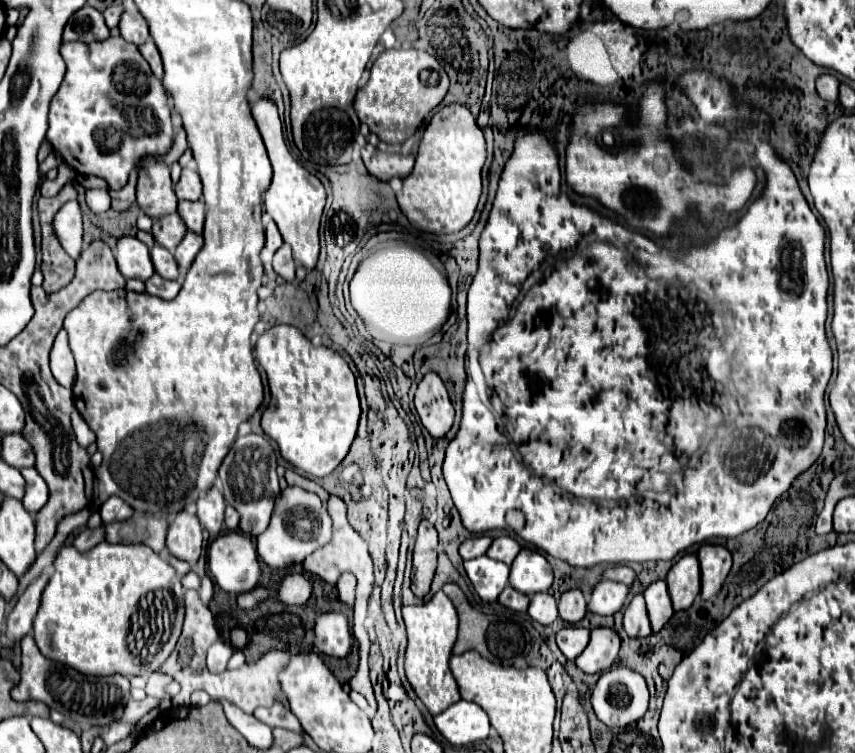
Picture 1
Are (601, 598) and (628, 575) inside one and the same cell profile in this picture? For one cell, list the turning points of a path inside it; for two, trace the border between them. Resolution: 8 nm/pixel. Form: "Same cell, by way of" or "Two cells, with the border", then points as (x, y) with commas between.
Two cells, with the border (603, 578), (613, 582), (623, 583), (630, 589)

